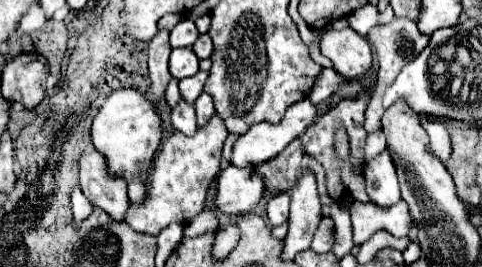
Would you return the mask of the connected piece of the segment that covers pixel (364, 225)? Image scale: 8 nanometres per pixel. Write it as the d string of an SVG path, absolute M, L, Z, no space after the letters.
M405 201L391 207L379 207L375 203L351 203L353 221L353 241L357 245L365 243L375 231L387 229L395 237L407 237L411 229L409 209Z

